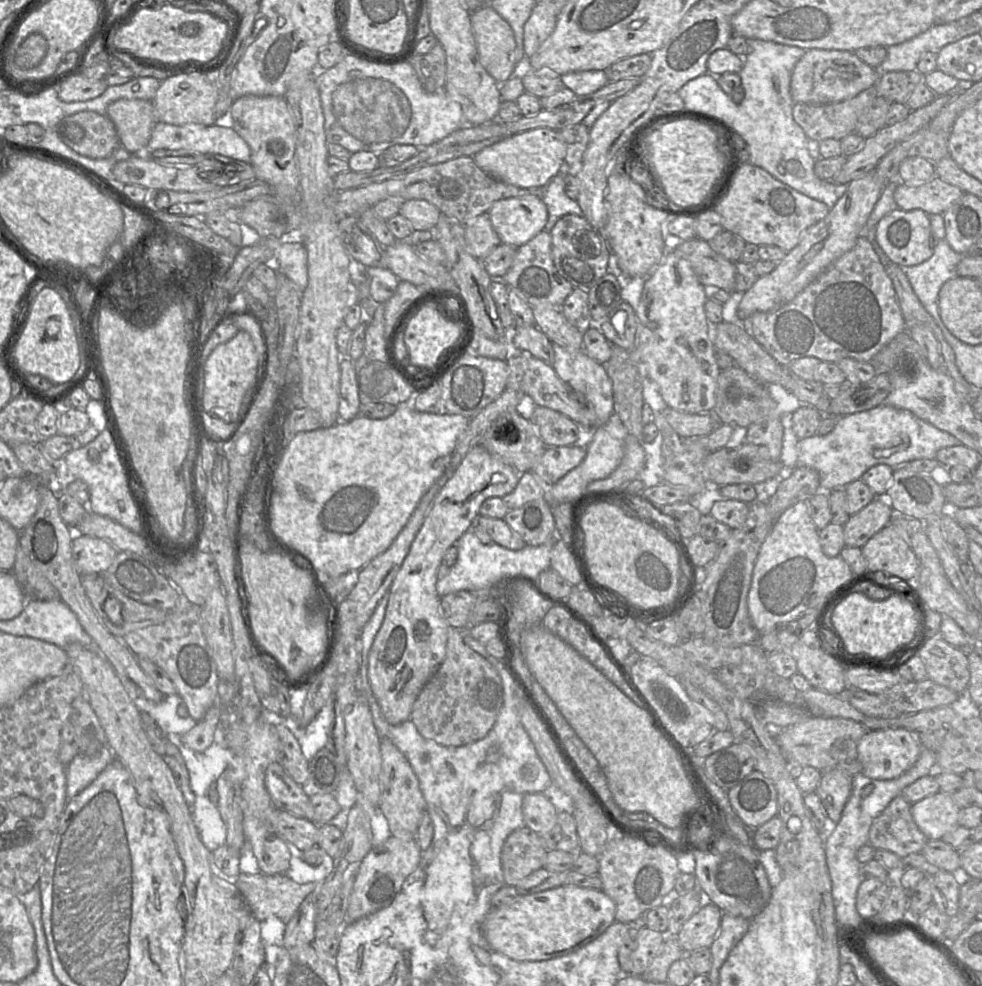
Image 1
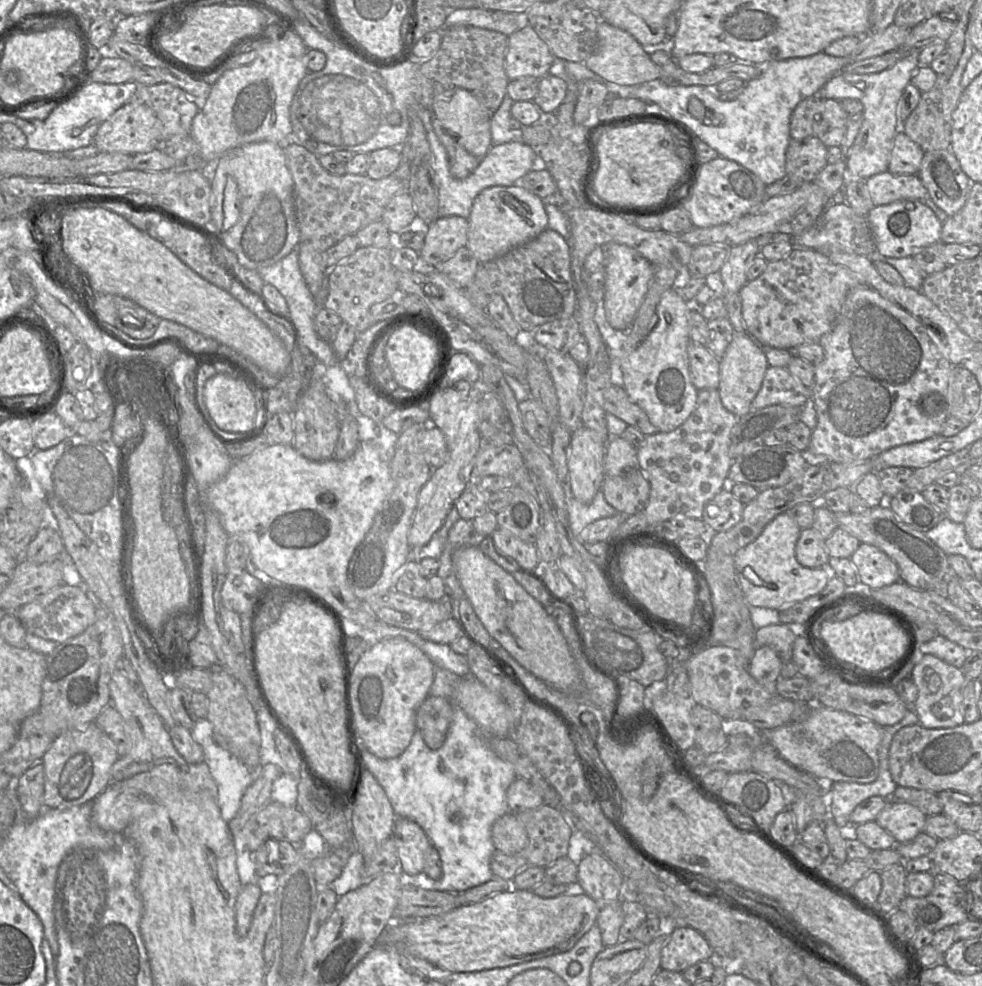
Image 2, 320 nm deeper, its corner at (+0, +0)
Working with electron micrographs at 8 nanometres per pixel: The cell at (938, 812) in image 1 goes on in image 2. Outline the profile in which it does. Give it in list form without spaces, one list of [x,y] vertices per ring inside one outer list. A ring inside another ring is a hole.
[[[888,799],[888,804],[875,821],[899,844],[908,842],[923,832],[926,819],[927,816],[912,804]]]

